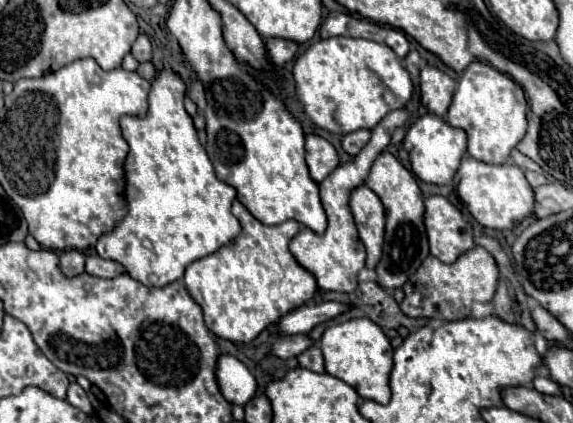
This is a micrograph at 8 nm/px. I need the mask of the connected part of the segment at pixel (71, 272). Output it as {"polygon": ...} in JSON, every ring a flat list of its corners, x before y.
{"polygon":[[64,250,60,254,60,268,66,276,78,276,84,272,84,254,80,250]]}

